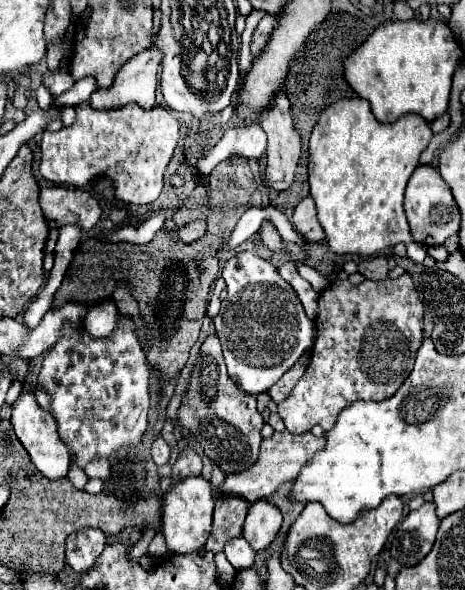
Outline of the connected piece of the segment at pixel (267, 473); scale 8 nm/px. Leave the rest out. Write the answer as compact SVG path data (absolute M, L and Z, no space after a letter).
M273 433L273 437L265 439L261 443L261 453L257 457L257 461L253 463L253 467L241 471L241 473L229 473L225 475L225 481L219 485L219 493L225 495L235 495L241 497L249 503L255 503L257 499L269 497L273 495L281 485L285 483L293 483L297 479L297 473L309 465L309 461L313 461L313 457L325 449L325 437L315 437L311 433L301 433L301 435L293 435L293 433Z

